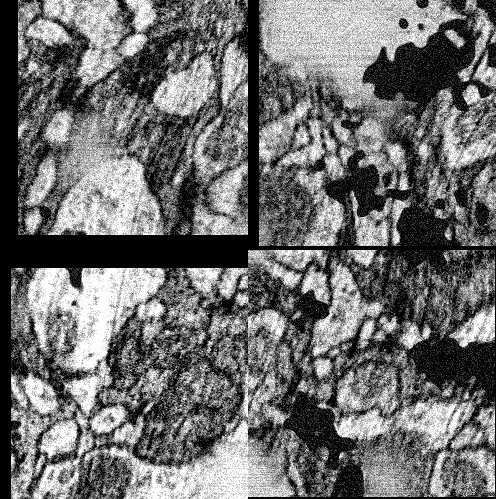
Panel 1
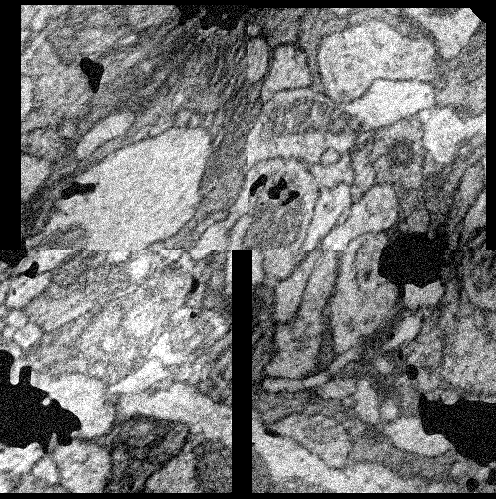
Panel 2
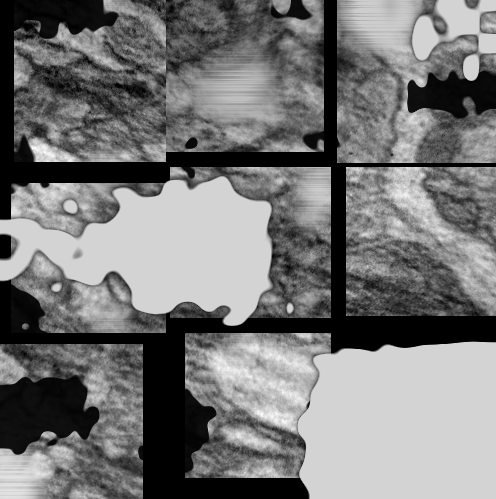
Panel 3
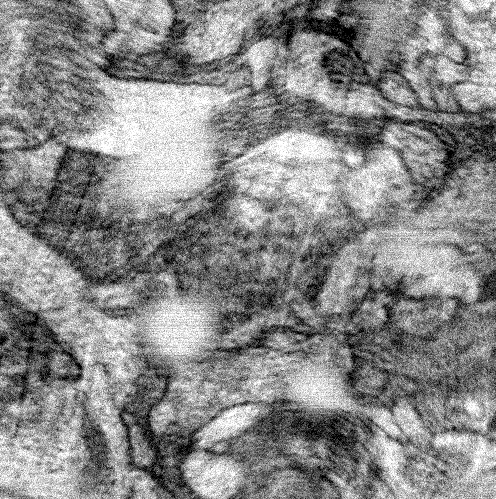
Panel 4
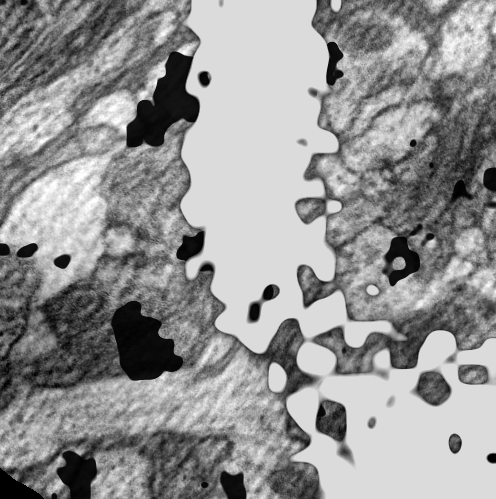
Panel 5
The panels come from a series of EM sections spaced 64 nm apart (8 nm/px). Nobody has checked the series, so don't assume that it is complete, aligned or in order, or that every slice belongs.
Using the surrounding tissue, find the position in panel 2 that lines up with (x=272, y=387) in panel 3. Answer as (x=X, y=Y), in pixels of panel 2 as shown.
(x=135, y=189)

